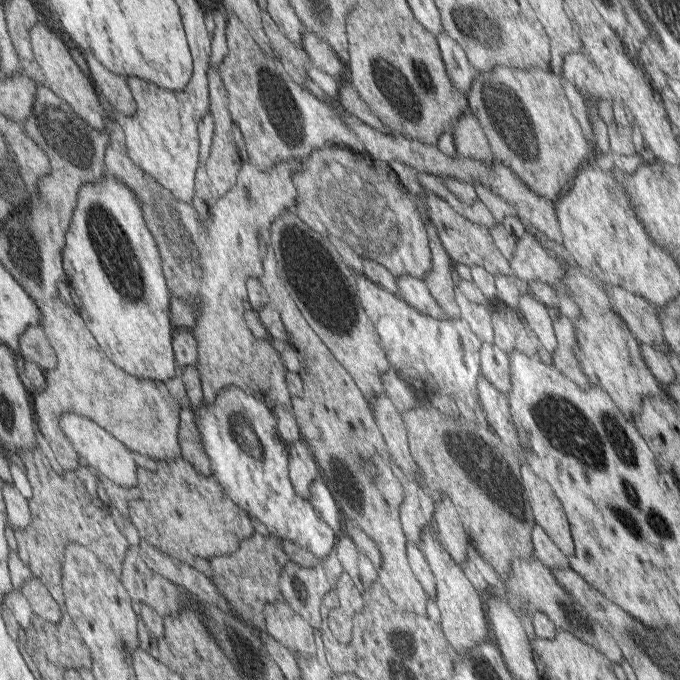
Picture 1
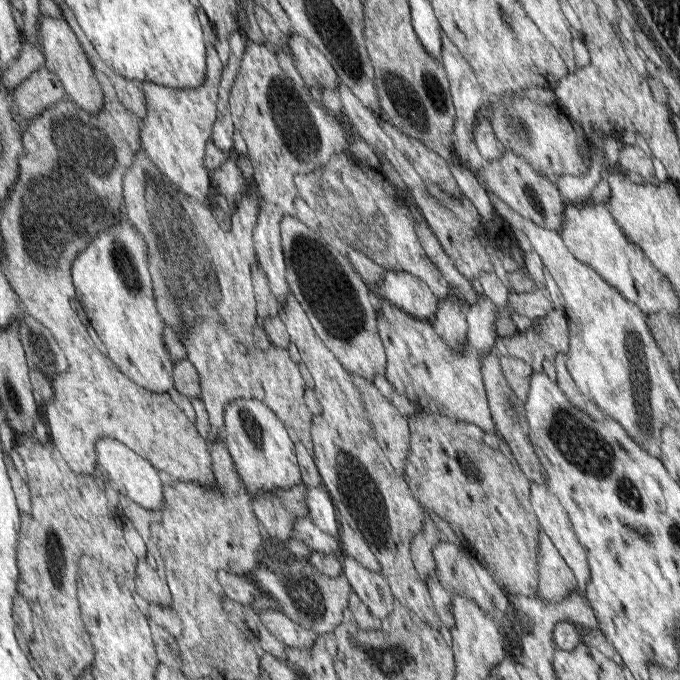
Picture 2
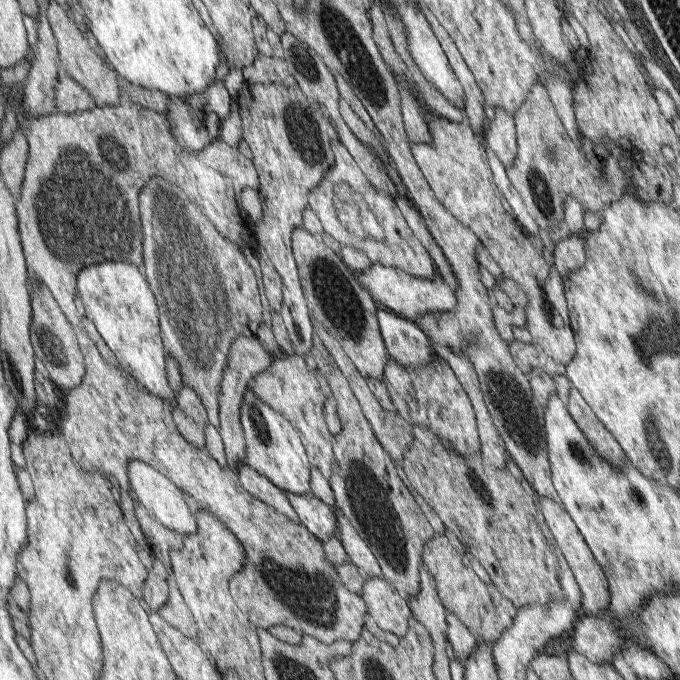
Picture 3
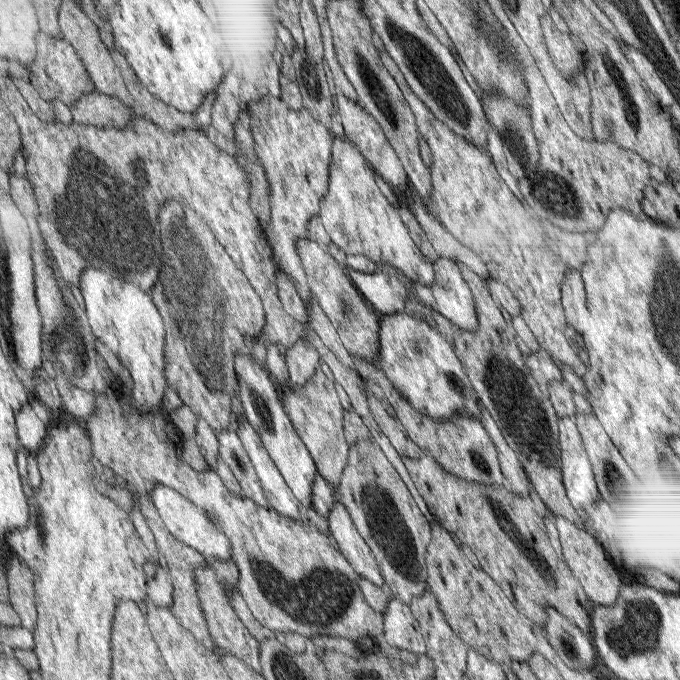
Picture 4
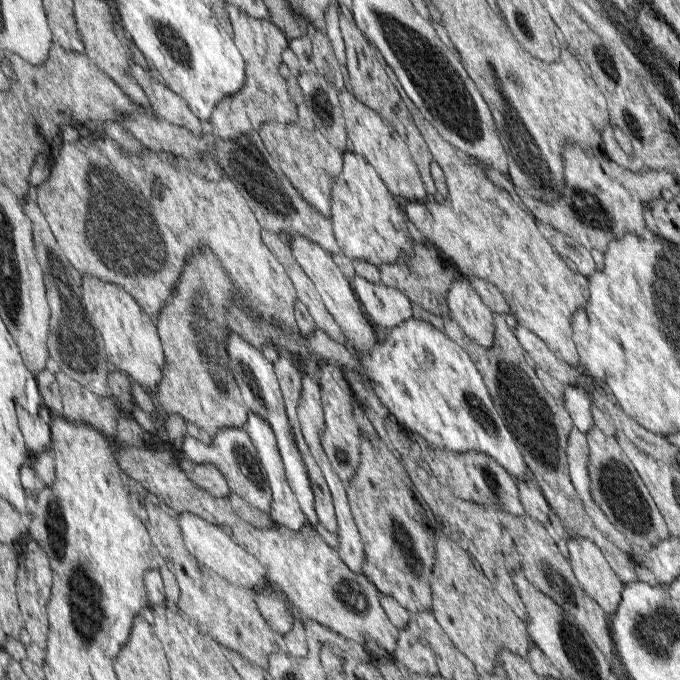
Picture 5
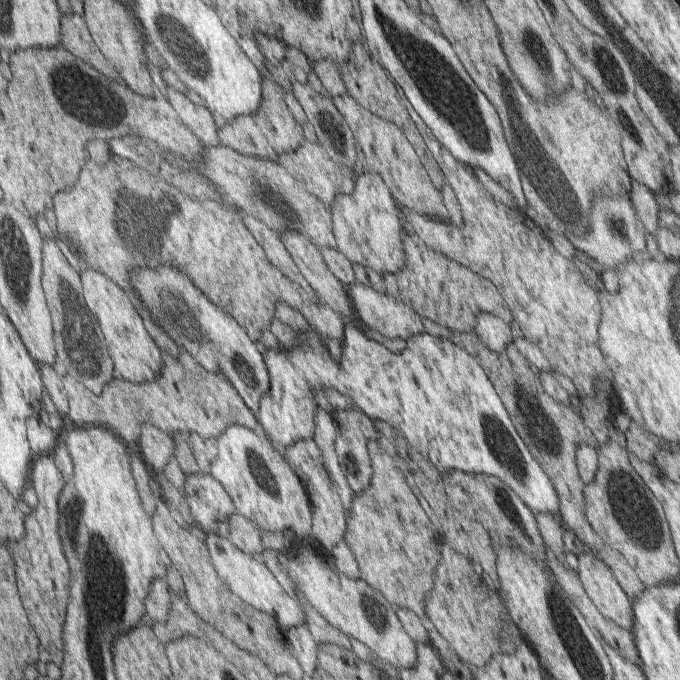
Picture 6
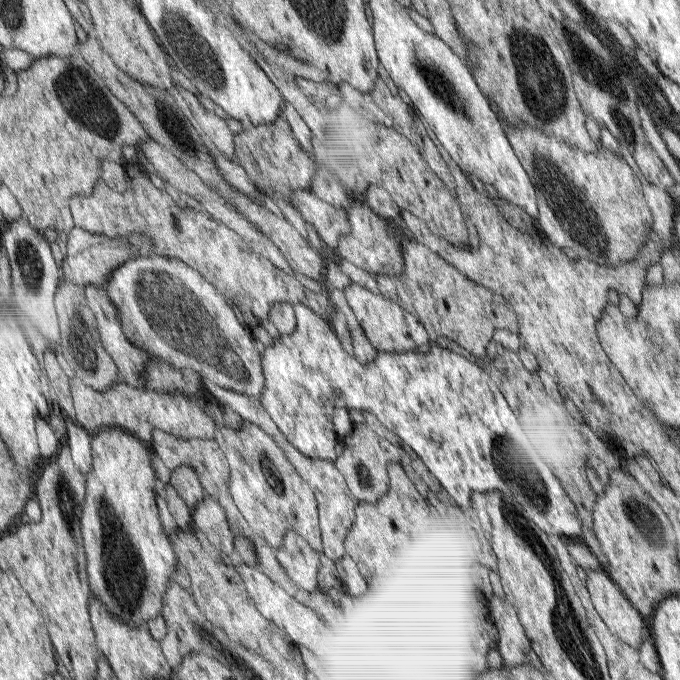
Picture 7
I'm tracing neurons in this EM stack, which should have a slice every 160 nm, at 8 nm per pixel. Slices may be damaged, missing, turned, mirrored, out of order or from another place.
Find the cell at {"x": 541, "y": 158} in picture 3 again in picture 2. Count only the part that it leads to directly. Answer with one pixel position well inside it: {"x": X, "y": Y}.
{"x": 535, "y": 198}

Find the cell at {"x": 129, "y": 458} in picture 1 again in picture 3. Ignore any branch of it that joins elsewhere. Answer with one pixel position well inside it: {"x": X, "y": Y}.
{"x": 162, "y": 497}

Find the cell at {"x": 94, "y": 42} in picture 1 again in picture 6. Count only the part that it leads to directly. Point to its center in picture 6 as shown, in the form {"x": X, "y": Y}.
{"x": 191, "y": 38}

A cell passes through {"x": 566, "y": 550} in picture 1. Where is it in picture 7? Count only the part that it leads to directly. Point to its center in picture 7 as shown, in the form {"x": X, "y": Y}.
{"x": 617, "y": 614}

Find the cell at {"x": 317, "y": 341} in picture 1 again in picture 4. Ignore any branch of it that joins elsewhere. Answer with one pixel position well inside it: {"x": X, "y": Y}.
{"x": 385, "y": 512}

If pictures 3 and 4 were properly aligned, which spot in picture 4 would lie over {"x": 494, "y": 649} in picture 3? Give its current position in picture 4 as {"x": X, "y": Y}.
{"x": 494, "y": 649}

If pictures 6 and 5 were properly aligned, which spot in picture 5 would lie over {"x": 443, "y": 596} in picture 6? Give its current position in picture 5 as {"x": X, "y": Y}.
{"x": 443, "y": 596}

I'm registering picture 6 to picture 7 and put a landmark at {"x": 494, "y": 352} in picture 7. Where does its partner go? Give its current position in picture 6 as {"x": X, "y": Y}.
{"x": 494, "y": 352}

